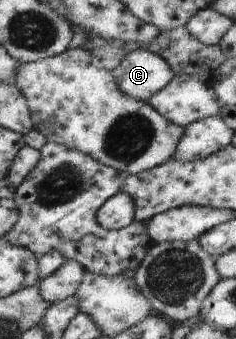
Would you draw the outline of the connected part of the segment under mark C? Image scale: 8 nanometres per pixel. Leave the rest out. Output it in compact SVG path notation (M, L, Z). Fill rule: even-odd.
M132 50L111 71L116 87L128 97L146 102L174 75L168 64L148 50Z

